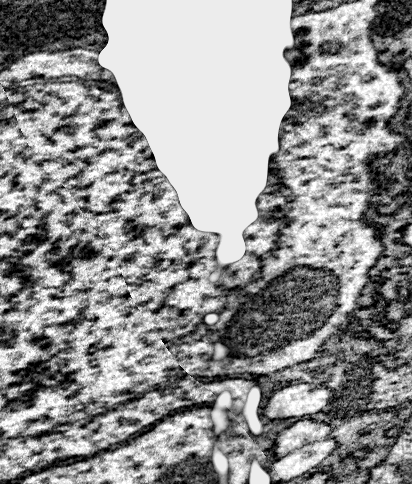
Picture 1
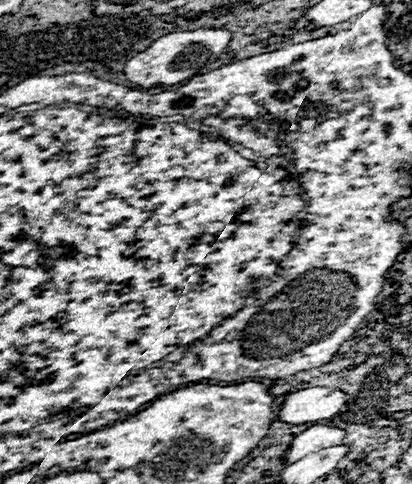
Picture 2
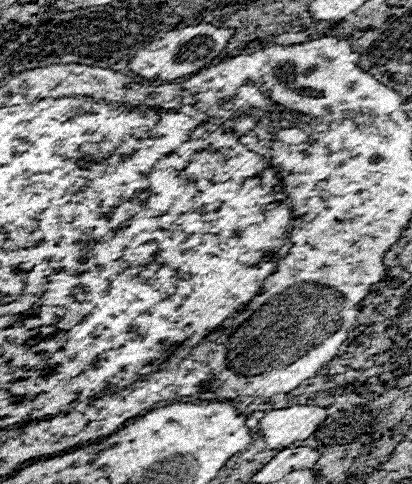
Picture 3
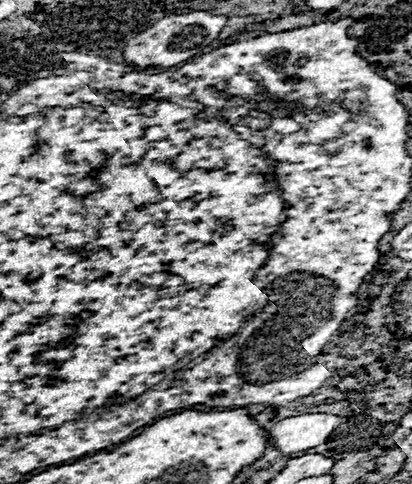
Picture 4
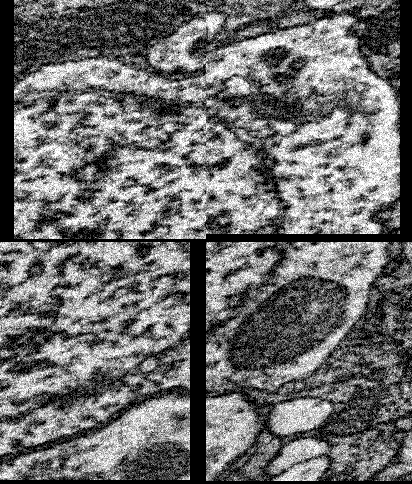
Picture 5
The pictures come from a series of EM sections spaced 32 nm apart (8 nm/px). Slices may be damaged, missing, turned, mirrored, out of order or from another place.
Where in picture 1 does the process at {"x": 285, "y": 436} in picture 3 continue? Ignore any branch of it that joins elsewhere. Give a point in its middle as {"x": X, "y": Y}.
{"x": 296, "y": 401}

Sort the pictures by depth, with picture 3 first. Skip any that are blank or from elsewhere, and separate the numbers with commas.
3, 4, 5, 2, 1

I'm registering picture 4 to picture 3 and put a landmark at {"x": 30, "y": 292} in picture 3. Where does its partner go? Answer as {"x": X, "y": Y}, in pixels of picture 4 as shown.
{"x": 38, "y": 302}

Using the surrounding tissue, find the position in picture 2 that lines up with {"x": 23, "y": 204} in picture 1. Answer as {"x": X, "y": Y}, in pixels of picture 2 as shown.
{"x": 5, "y": 203}

